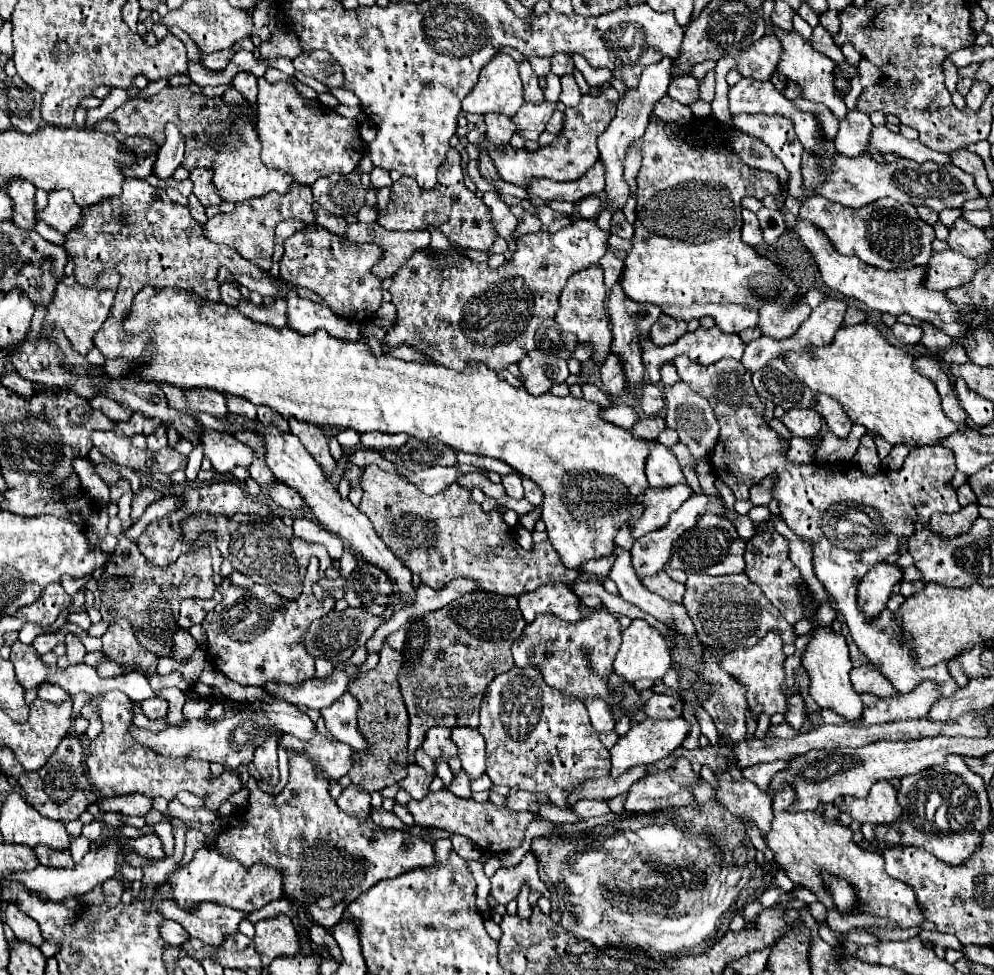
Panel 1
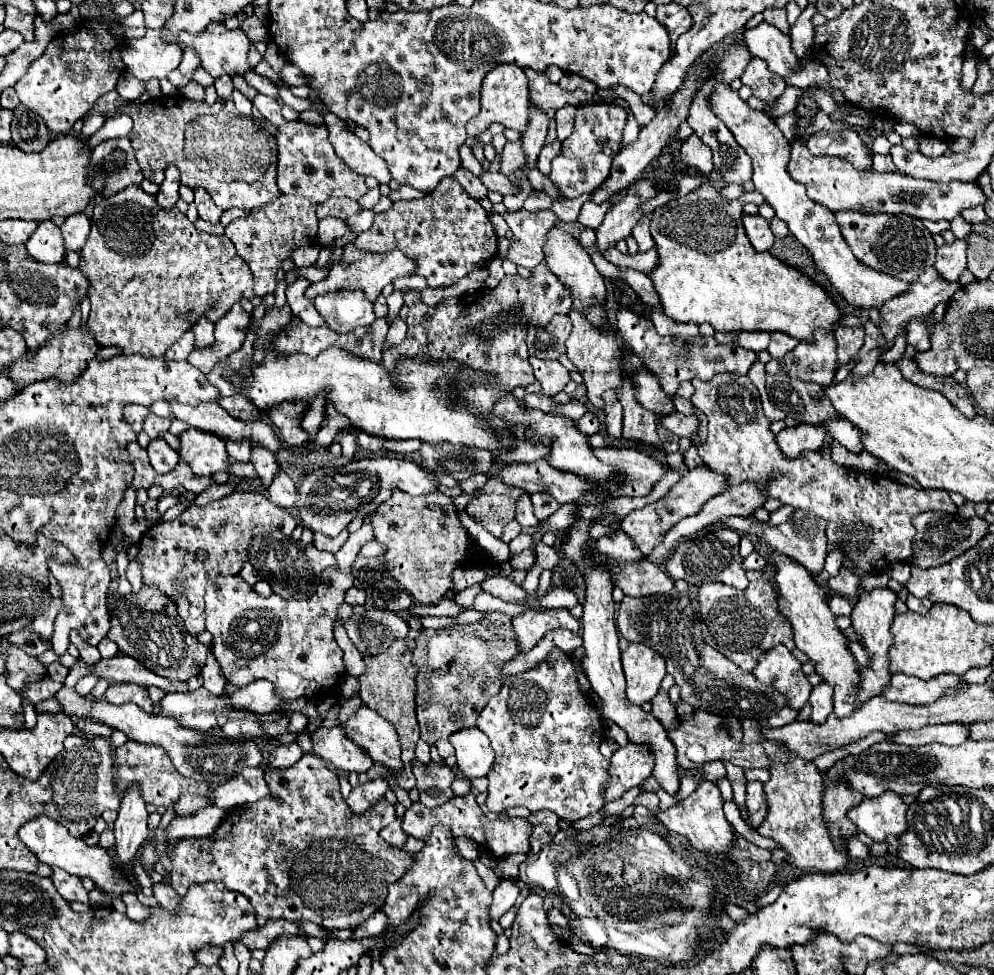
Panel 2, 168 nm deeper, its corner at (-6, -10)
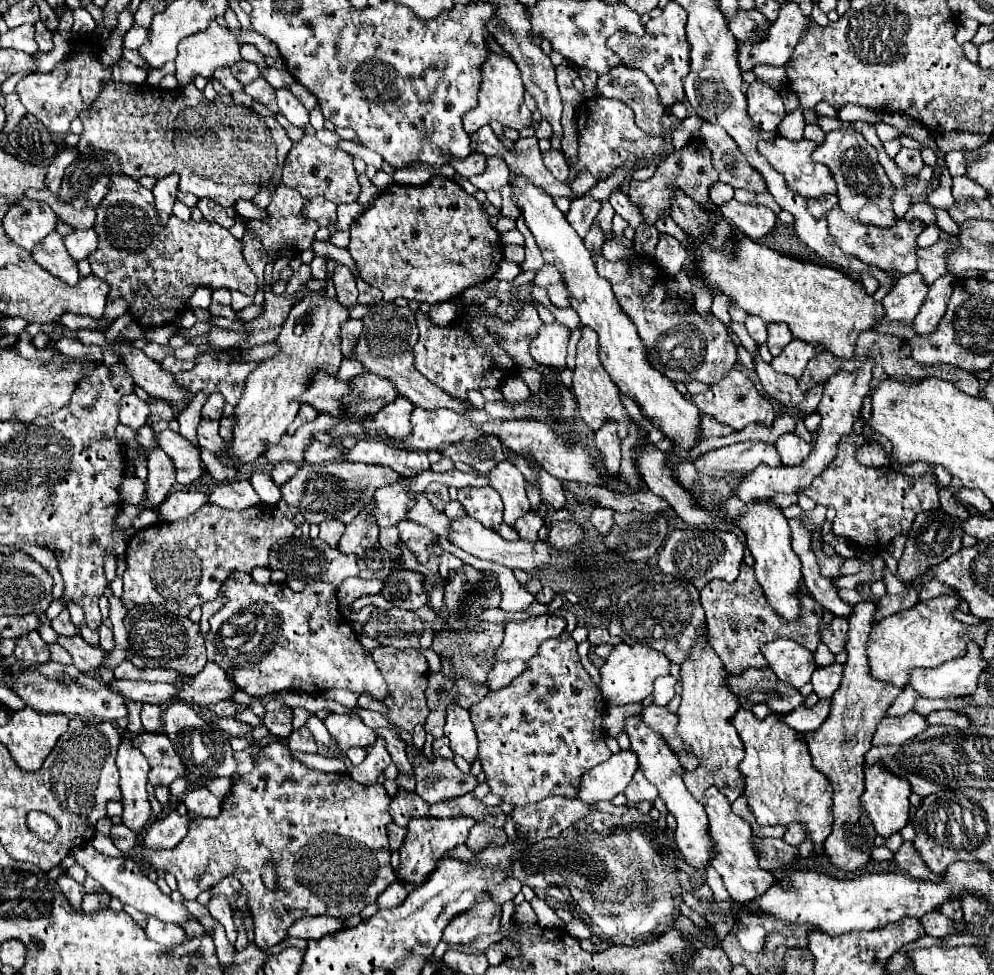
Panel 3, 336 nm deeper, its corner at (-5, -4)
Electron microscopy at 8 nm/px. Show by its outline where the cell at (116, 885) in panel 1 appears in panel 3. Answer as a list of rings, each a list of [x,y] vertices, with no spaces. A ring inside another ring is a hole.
[[[148,917],[148,925],[146,925],[146,935],[156,941],[162,947],[174,947],[180,945],[182,941],[186,941],[186,931],[178,925],[170,925],[164,921],[158,921],[156,917]]]

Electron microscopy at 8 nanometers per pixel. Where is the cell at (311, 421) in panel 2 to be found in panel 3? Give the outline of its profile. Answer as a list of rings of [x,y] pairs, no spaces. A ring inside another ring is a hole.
[[[343,358],[337,377],[342,381],[347,381],[365,372],[367,372],[367,370],[358,361]]]

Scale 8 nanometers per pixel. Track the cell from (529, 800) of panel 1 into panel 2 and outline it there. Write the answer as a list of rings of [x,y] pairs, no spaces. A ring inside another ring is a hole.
[[[541,809],[537,813],[531,813],[529,817],[529,823],[533,825],[533,843],[531,843],[531,853],[539,853],[543,845],[547,845],[553,835],[559,831],[559,817],[547,809]]]

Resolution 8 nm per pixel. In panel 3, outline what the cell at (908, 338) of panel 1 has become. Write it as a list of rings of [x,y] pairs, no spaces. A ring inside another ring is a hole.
[[[946,273],[944,277],[940,277],[938,281],[934,281],[930,285],[930,291],[924,299],[924,305],[920,307],[920,313],[914,319],[916,333],[930,333],[930,329],[934,329],[934,325],[938,325],[938,321],[940,321],[940,317],[946,311],[946,305],[950,301],[954,281],[956,281],[956,277]]]

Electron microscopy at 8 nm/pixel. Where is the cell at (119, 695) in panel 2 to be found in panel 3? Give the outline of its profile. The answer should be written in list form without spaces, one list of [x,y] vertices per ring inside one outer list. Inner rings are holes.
[[[144,705],[142,709],[142,723],[144,731],[162,731],[162,709],[160,705]]]

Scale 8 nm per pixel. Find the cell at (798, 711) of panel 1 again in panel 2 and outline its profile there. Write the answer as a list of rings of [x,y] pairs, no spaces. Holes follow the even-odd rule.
[[[821,681],[817,687],[813,687],[811,697],[809,697],[809,705],[813,709],[811,717],[809,717],[811,723],[815,723],[815,725],[825,723],[827,715],[831,713],[831,707],[833,707],[831,699],[833,699],[833,691],[831,691],[831,685],[827,685],[825,681]]]

